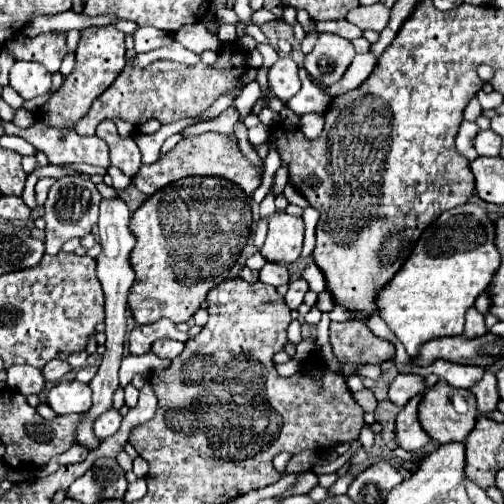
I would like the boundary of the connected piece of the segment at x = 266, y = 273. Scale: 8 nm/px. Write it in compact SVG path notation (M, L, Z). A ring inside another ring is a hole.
M265 263L259 269L259 281L267 283L267 285L273 285L273 287L285 285L285 283L289 283L289 271L281 263Z

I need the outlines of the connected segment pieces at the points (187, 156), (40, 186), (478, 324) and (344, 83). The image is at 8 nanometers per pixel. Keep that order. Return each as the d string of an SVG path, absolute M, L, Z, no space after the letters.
M201 133L197 137L187 137L183 139L177 147L173 147L169 153L165 153L157 163L153 165L141 165L139 173L133 177L133 185L143 191L145 195L153 195L157 193L161 187L179 181L183 177L221 177L227 179L231 183L235 183L237 187L241 187L241 191L245 195L253 195L253 191L259 187L261 183L261 171L241 153L239 149L239 139L233 137L225 137L219 133Z
M43 177L43 179L37 181L37 185L35 185L35 193L37 193L37 203L39 203L40 206L44 205L49 189L51 189L53 183L55 183L55 179L49 179L49 177Z
M471 307L467 311L467 321L465 321L465 335L467 337L481 337L487 333L487 327L485 327L485 317L475 309Z
M371 51L363 53L363 55L357 55L353 59L353 63L349 65L349 71L343 75L343 79L335 85L325 87L325 91L329 91L331 97L339 97L339 95L343 95L351 89L357 89L371 75L375 65L377 65L377 57Z

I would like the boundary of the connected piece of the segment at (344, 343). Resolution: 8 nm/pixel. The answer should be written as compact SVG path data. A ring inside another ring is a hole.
M363 321L331 323L331 345L347 373L353 373L351 369L361 363L379 365L391 361L395 353L395 347L389 341L375 337Z

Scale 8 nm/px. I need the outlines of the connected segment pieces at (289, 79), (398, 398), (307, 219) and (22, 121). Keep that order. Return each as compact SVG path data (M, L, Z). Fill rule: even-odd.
M289 55L279 57L277 63L269 69L271 91L281 101L289 101L301 89L301 79L299 79L297 71L299 71L299 67L297 67L297 63Z
M399 373L395 377L395 381L391 383L391 387L389 387L389 399L395 405L405 407L405 403L409 403L409 399L413 399L419 393L423 393L425 389L427 387L425 387L423 377L411 375L411 373Z
M307 207L301 215L303 223L305 223L305 241L303 241L303 251L301 257L309 257L313 253L315 247L315 225L319 221L319 211L313 207Z
M21 107L21 109L17 109L15 119L13 119L13 123L15 123L17 127L21 127L21 129L31 127L31 125L33 125L33 121L35 121L35 115L33 115L33 113L29 113L29 111L25 111L23 107Z

